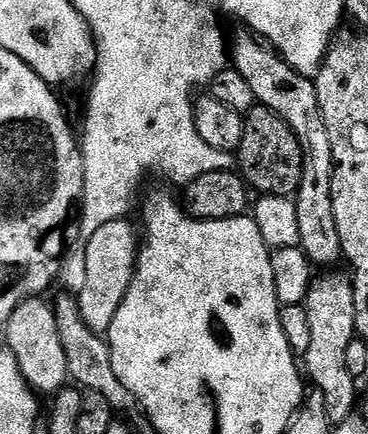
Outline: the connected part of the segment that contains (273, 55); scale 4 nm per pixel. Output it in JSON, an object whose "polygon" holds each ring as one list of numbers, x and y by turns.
{"polygon":[[239,30,239,33,235,36,235,41,233,39,230,41,229,60,237,70,237,74,241,74,245,78,245,82,249,82,249,87,253,89,256,101,265,105,269,110,273,110,273,114,280,116,297,134,297,142,301,142,303,147,301,186,296,190,293,197,297,212,298,229,300,230,298,247,302,248,303,253,311,259,312,265,338,265,335,263,340,263,343,247,341,246,341,238,337,234,337,218,333,218,333,170,335,169,335,159,333,158,333,146,329,142,329,134,325,130,325,122,321,114,314,79,297,74,297,70,293,70,293,66,286,64,274,48,268,46,258,36,247,30]]}

